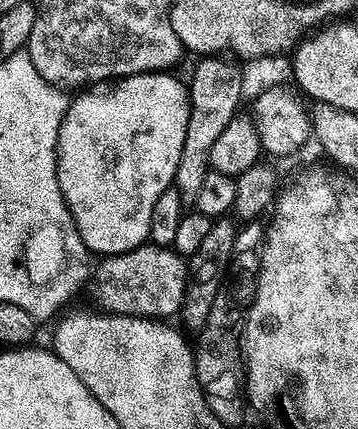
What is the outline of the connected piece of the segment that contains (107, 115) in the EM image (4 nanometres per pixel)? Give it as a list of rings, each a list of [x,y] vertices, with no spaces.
[[[143,72],[91,85],[71,97],[62,118],[56,143],[58,186],[82,242],[97,257],[122,255],[145,243],[150,234],[150,214],[154,214],[154,205],[162,190],[173,187],[178,158],[182,158],[190,102],[188,84],[172,75],[176,74]]]

